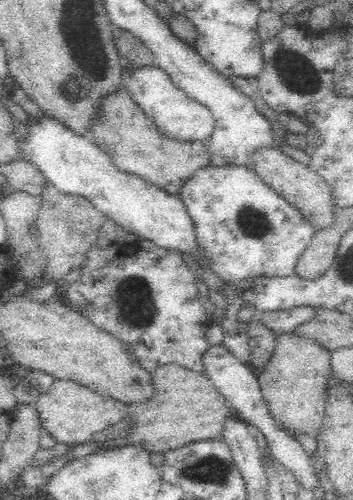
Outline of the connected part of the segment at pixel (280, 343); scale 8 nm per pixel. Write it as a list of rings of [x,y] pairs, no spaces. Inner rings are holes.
[[[255,315],[246,321],[251,348],[248,364],[255,369],[264,404],[277,425],[309,433],[320,429],[331,388],[331,352],[322,342],[298,330],[275,333]]]

